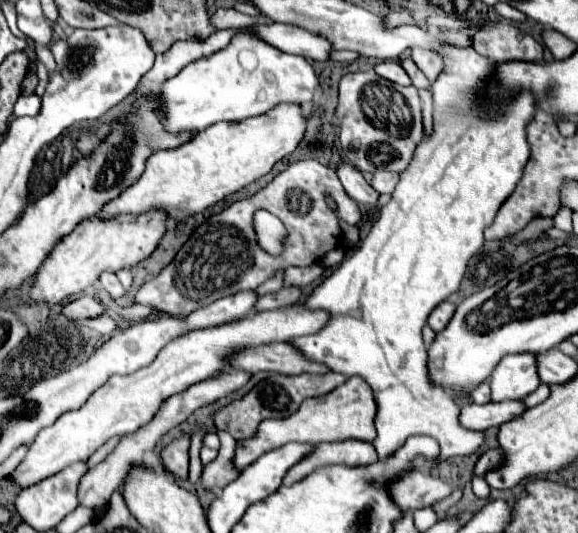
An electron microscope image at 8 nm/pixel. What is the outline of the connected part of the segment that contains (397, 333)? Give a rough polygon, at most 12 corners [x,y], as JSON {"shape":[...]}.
{"shape":[[438,50],[432,132],[290,344],[360,374],[380,458],[476,452],[422,326],[530,158],[538,104],[488,114],[494,60]]}

